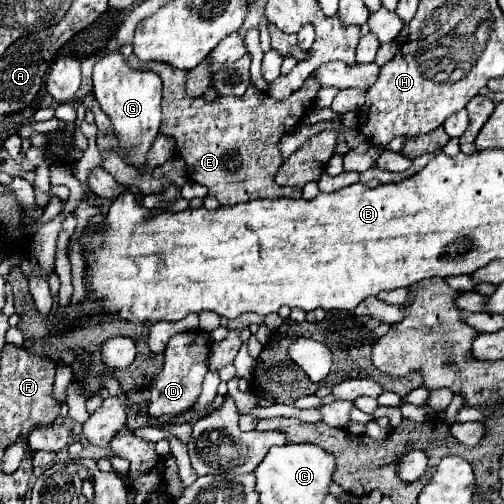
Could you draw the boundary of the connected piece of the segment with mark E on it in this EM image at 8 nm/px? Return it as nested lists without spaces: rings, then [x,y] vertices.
[[[135,54],[129,56],[129,64],[135,70],[153,70],[163,80],[163,120],[159,132],[175,140],[177,156],[185,160],[191,180],[205,184],[221,206],[235,206],[255,198],[301,198],[301,188],[283,188],[275,184],[273,176],[283,164],[279,140],[301,122],[305,110],[315,102],[321,90],[319,82],[307,78],[303,88],[285,100],[275,100],[249,86],[241,98],[217,96],[213,102],[207,102],[201,96],[187,96],[187,72],[183,70],[165,62],[139,62]]]

